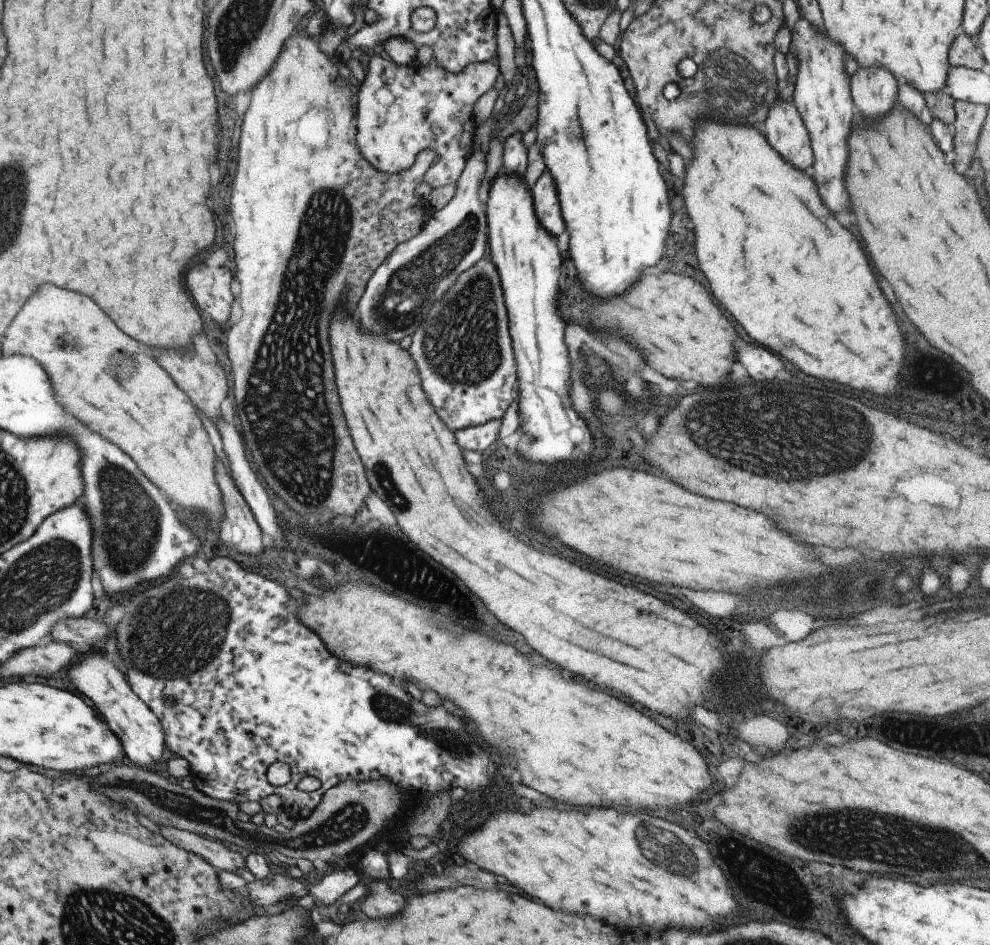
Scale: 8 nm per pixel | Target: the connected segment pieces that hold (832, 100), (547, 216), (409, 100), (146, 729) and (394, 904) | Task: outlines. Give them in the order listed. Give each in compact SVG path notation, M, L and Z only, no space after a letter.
M797 18L790 31L789 50L797 60L797 74L793 86L792 98L795 108L809 134L815 174L811 180L817 184L817 194L829 212L851 212L849 194L845 190L845 164L847 164L847 136L851 132L855 112L849 96L849 78L843 72L841 48L833 44L824 30L817 32L813 24L805 18Z
M543 172L537 178L535 186L531 188L531 196L533 196L533 212L537 216L537 222L541 224L541 228L545 228L545 232L549 232L549 236L557 238L563 232L563 220L559 216L555 188L547 172Z
M497 54L489 62L477 62L466 64L459 72L445 72L435 58L430 58L429 62L417 68L411 64L395 64L393 61L373 56L369 62L369 70L363 78L363 84L359 88L357 98L353 99L355 108L355 124L357 124L357 150L363 156L363 160L369 162L371 168L391 175L403 168L411 168L413 158L421 150L433 150L437 155L433 164L425 170L423 182L428 185L430 190L442 187L443 184L451 184L459 178L459 174L465 168L465 162L469 150L471 150L473 135L476 129L472 113L473 106L486 91L493 88L499 68L497 65Z
M97 654L85 656L83 662L79 662L69 670L69 678L75 690L87 696L95 704L99 714L109 724L109 730L119 738L119 744L123 746L123 752L125 752L125 760L153 770L153 764L157 766L161 762L161 754L165 750L161 725L147 705L133 694L128 682L123 680L119 670L111 664L109 656L107 658Z
M358 875L359 884L364 885L365 890L369 890L367 898L361 904L361 910L367 914L371 920L381 920L381 918L393 918L405 908L405 900L389 890L388 875L385 880L369 880L365 876Z

